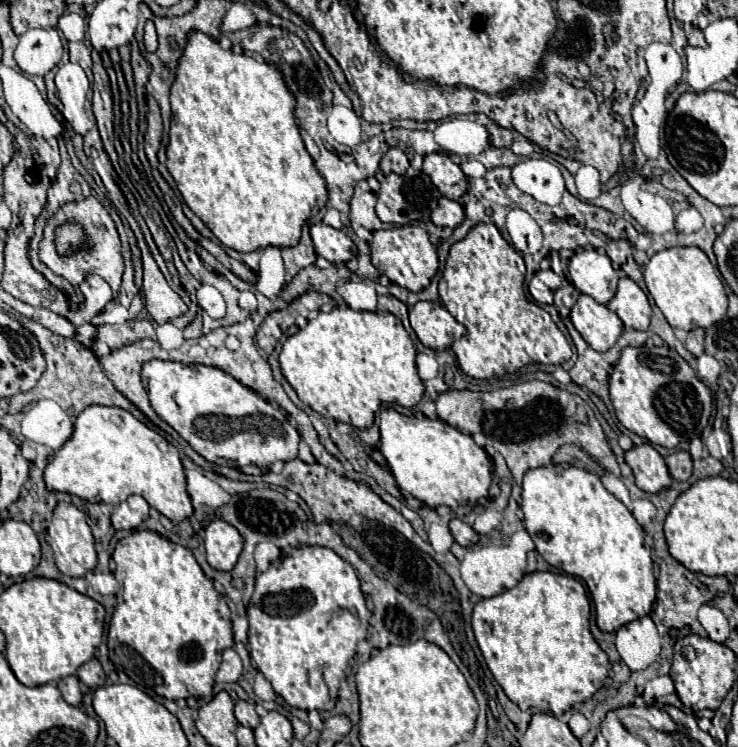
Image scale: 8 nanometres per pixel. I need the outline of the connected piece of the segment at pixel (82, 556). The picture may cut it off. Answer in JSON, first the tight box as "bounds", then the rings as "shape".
{"bounds":[46,503,98,577],"shape":[[[58,503],[54,509],[54,517],[46,530],[46,539],[54,551],[56,567],[68,575],[68,577],[84,577],[88,571],[92,571],[98,563],[96,549],[94,549],[94,537],[86,523],[86,515],[76,509],[70,503]]]}

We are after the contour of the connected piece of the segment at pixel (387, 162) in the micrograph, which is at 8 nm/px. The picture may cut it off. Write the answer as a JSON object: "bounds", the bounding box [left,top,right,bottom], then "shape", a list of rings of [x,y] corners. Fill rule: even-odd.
{"bounds":[380,147,410,175],"shape":[[[396,147],[388,149],[388,151],[386,151],[386,155],[384,155],[384,157],[382,157],[382,161],[380,161],[380,171],[382,171],[382,173],[396,173],[396,175],[404,175],[408,167],[410,167],[408,157],[404,155],[404,151],[402,151],[402,149],[396,149]]]}

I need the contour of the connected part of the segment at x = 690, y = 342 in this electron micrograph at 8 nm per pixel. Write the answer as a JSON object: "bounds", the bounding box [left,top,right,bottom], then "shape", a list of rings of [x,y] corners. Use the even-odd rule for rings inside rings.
{"bounds":[686,329,704,357],"shape":[[[694,329],[688,333],[686,349],[696,357],[700,357],[704,353],[704,329]]]}

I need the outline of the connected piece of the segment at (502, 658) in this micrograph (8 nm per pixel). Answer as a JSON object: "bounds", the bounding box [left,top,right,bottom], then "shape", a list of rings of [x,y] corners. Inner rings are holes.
{"bounds":[472,573,610,717],"shape":[[[530,573],[516,587],[482,599],[474,605],[472,629],[488,669],[508,699],[522,711],[534,707],[560,717],[578,703],[590,699],[606,681],[610,671],[608,655],[600,649],[590,633],[590,601],[582,583],[562,573]]]}

